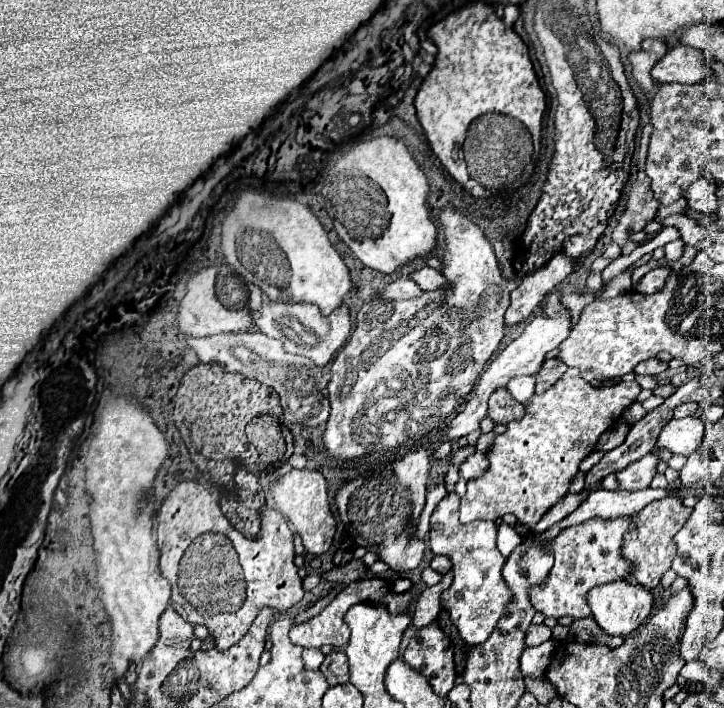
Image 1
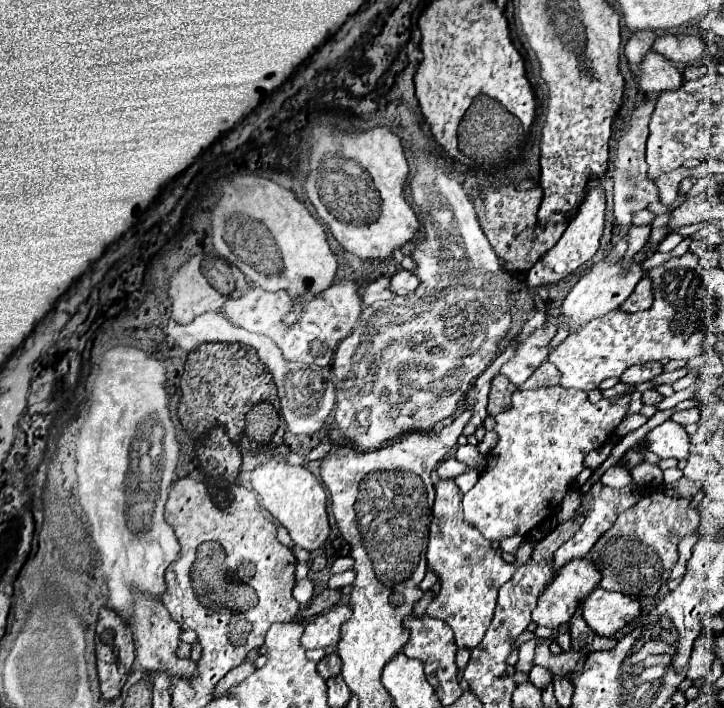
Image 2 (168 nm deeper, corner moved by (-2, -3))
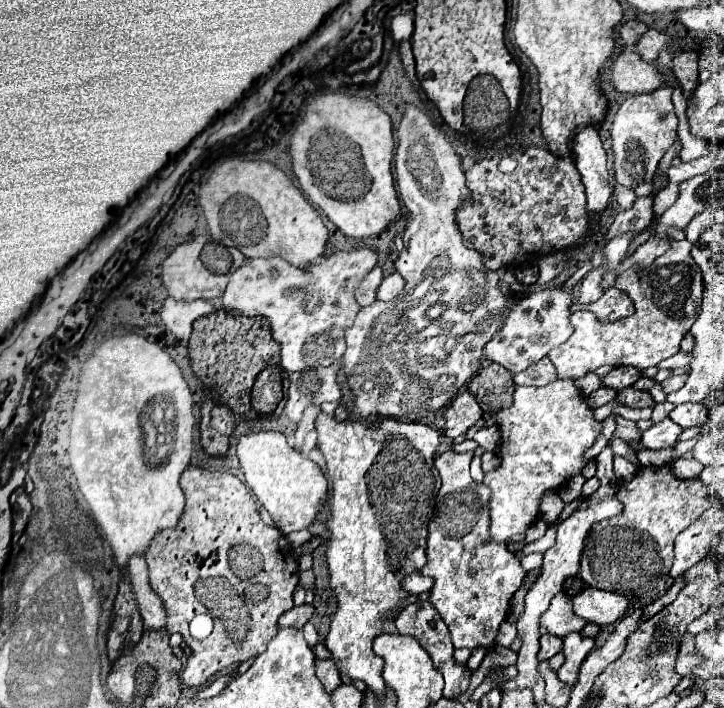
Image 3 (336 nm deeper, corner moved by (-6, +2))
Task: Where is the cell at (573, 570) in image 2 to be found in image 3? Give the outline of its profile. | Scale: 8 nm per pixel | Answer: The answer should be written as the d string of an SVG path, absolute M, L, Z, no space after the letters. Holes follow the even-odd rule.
M564 592L556 594L550 602L550 608L542 614L540 624L548 628L550 634L564 638L570 632L582 632L582 628L586 626L586 622L582 622L580 618L576 618L572 614L572 608L568 604L568 596Z

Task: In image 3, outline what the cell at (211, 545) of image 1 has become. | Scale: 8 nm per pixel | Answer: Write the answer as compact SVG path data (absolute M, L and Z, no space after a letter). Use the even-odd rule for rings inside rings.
M188 466L188 470L184 470L180 478L180 486L186 494L186 508L178 524L156 534L152 546L146 550L144 556L150 568L150 586L160 596L166 608L166 630L180 632L184 636L184 642L192 648L192 656L188 658L182 672L182 682L186 686L200 686L230 664L246 662L248 658L256 658L266 650L268 642L278 632L278 618L294 606L292 594L298 586L298 554L278 528L266 526L262 522L256 500L250 494L252 490L234 474ZM234 566L238 566L238 570L250 568L250 578L238 578L232 570ZM196 614L212 616L214 630L210 638L194 640L186 636L188 624Z

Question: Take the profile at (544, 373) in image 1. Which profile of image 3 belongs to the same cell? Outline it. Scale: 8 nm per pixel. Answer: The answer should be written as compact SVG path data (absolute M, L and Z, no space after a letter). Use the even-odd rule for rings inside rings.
M542 358L540 362L532 364L528 370L514 374L516 386L546 386L548 382L556 380L556 370L550 362L550 358Z

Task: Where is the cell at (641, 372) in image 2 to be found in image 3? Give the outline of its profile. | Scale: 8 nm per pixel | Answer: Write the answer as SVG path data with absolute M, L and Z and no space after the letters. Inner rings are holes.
M618 366L614 368L610 374L606 374L604 378L600 378L602 386L606 388L614 388L614 390L622 390L626 386L632 386L636 380L640 378L640 370L632 368L632 366Z

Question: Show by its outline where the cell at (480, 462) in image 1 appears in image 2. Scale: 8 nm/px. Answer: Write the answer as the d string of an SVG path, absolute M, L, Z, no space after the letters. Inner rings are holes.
M462 445L456 449L456 459L462 461L470 471L478 471L486 463L486 455L478 451L476 445Z

